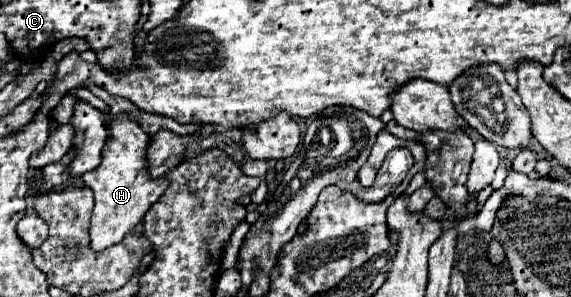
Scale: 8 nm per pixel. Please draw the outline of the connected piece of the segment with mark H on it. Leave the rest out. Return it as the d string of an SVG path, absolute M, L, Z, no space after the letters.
M126 114L112 116L110 136L102 150L102 162L98 168L86 172L82 176L84 184L94 192L94 212L90 220L90 248L94 252L104 252L106 248L118 244L126 234L134 232L142 222L148 208L162 196L166 190L166 180L152 180L146 176L146 144L150 138L142 132L142 128L130 120Z

